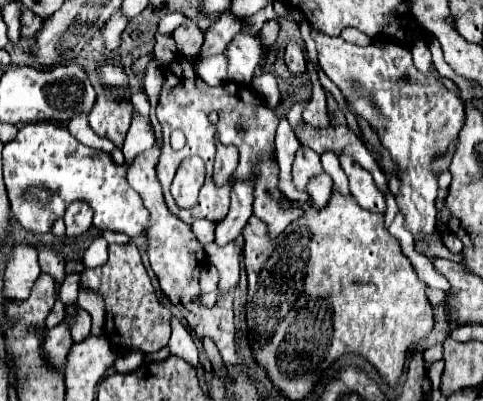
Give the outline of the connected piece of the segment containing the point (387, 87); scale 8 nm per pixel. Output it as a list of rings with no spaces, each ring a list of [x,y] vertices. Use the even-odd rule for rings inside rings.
[[[311,28],[311,36],[317,44],[319,64],[325,74],[337,84],[355,112],[369,120],[381,136],[383,146],[399,164],[401,190],[395,200],[407,218],[407,228],[413,234],[433,232],[437,226],[437,176],[431,172],[431,162],[445,154],[449,142],[457,138],[463,126],[465,112],[461,100],[447,90],[435,74],[429,76],[415,70],[409,48],[401,44],[389,40],[385,48],[361,48],[347,44],[343,38],[325,36],[325,32],[315,28]]]

